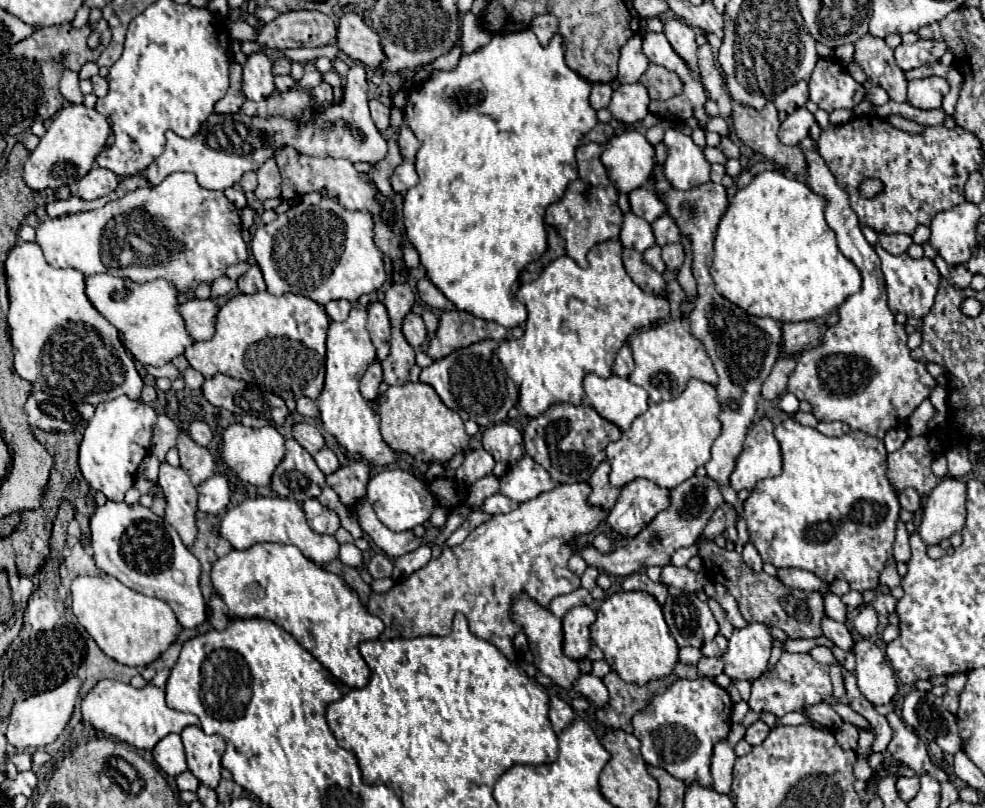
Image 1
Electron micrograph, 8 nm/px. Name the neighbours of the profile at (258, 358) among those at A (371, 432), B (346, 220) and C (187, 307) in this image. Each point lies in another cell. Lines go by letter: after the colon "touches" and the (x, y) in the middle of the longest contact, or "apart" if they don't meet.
A: touches (325, 361)
B: touches (297, 294)
C: touches (215, 329)

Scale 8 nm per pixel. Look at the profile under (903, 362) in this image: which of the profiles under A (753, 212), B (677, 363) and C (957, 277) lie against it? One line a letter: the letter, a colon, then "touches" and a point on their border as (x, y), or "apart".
A: touches (837, 243)
B: apart
C: apart

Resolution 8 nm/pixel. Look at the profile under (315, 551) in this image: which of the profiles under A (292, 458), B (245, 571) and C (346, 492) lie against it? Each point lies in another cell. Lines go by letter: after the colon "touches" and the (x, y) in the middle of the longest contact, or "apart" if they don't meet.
A: touches (290, 498)
B: touches (283, 544)
C: apart

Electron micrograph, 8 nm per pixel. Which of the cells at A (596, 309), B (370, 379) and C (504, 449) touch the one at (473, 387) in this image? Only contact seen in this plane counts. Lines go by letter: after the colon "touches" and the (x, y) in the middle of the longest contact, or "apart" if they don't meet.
A: touches (499, 360)
B: apart
C: touches (494, 424)

